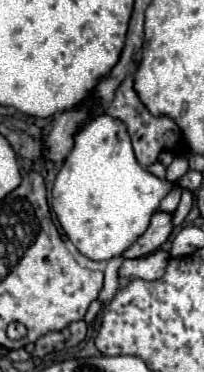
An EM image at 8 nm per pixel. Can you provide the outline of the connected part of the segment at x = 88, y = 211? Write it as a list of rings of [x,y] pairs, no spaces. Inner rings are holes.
[[[100,114],[74,136],[74,148],[52,186],[52,208],[62,230],[82,256],[110,260],[144,234],[150,216],[172,186],[136,162],[126,126],[116,118]]]

